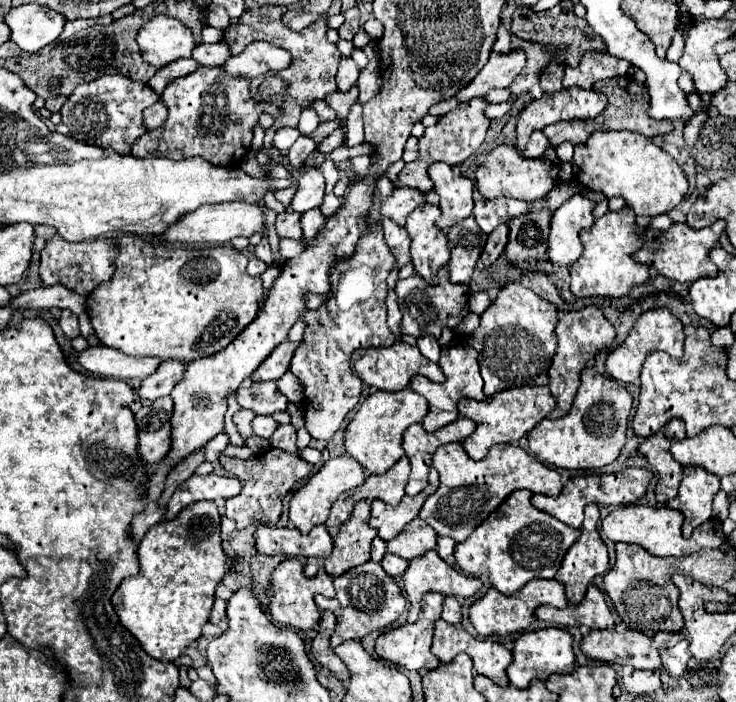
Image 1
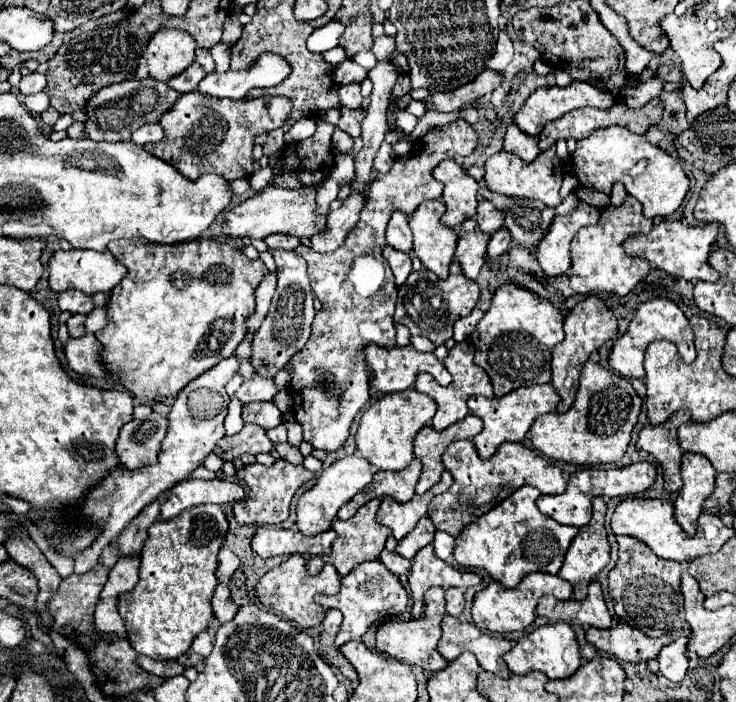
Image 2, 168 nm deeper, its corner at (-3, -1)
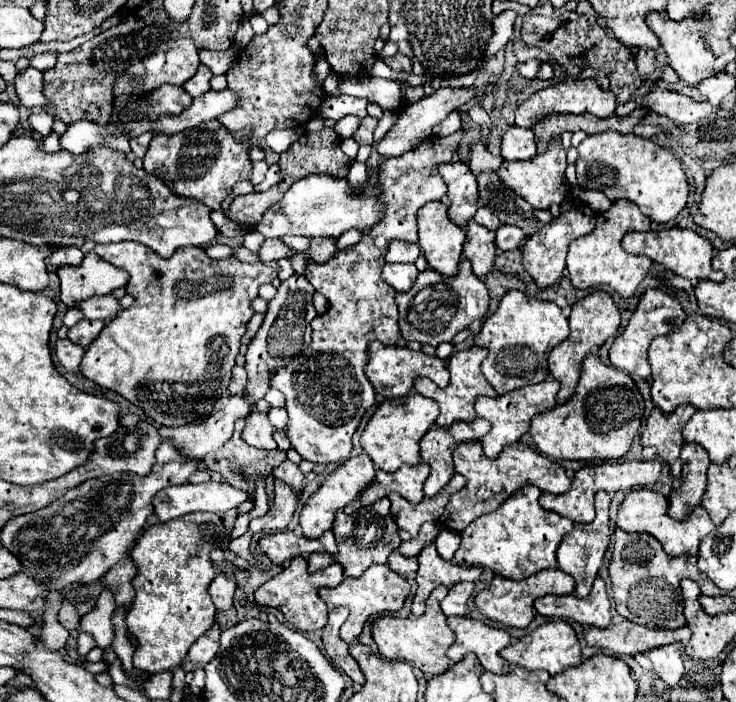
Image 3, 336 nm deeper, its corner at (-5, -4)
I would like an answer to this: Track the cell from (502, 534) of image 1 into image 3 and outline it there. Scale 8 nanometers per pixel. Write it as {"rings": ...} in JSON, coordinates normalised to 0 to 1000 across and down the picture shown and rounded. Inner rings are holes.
{"rings":[[[713,692],[705,695],[705,701],[700,701],[692,712],[686,712],[673,729],[662,732],[662,735],[651,735],[645,744],[640,744],[629,758],[626,758],[626,778],[618,786],[618,801],[626,806],[651,806],[651,809],[664,809],[673,818],[692,823],[692,826],[713,826],[716,821],[740,812],[740,809],[757,809],[757,781],[765,769],[765,764],[770,764],[781,746],[754,729],[743,729],[732,721],[732,695],[727,692]]]}

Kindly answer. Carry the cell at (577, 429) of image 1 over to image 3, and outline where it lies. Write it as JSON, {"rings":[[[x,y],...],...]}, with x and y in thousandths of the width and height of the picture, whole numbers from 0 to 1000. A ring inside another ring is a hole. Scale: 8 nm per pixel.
{"rings":[[[800,504],[792,513],[789,541],[773,573],[735,587],[721,598],[721,624],[730,641],[751,655],[836,658],[844,655],[871,610],[876,578],[855,533],[825,521],[814,507]]]}

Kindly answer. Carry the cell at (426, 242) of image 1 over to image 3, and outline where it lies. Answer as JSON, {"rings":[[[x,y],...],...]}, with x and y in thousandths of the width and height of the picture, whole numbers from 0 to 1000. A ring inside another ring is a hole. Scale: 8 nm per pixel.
{"rings":[[[580,288],[567,302],[569,350],[588,385],[602,393],[618,393],[626,373],[632,328],[613,319],[605,288]]]}

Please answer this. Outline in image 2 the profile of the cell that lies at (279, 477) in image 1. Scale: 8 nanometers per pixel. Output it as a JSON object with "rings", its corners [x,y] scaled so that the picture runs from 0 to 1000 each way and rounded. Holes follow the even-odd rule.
{"rings":[[[376,654],[368,665],[360,665],[355,660],[333,662],[322,679],[327,688],[336,691],[336,708],[317,719],[319,739],[333,748],[379,748],[393,736],[393,719],[401,705],[401,699],[420,682],[425,682],[425,674],[414,665],[401,665],[385,654]]]}

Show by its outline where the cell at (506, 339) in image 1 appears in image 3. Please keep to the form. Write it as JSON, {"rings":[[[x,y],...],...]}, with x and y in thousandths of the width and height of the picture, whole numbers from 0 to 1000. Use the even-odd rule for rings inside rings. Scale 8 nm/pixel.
{"rings":[[[692,413],[681,425],[673,447],[659,456],[654,473],[645,479],[645,490],[664,499],[662,510],[654,516],[654,527],[675,561],[689,561],[719,547],[732,547],[746,536],[746,501],[770,479],[770,450],[754,430],[727,427],[708,413]]]}

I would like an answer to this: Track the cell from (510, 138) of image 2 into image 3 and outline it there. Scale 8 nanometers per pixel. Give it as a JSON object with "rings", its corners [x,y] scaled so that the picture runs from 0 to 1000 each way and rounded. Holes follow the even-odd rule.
{"rings":[[[694,179],[683,191],[681,222],[683,222],[683,228],[721,228],[721,225],[727,225],[730,208],[727,208],[724,185],[711,185],[705,179]]]}

